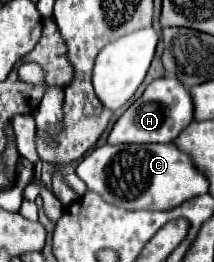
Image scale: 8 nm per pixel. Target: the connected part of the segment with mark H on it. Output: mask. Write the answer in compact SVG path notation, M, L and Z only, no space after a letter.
M174 77L154 79L140 99L136 99L124 115L114 123L108 143L172 143L186 125L192 121L192 97L188 89Z

